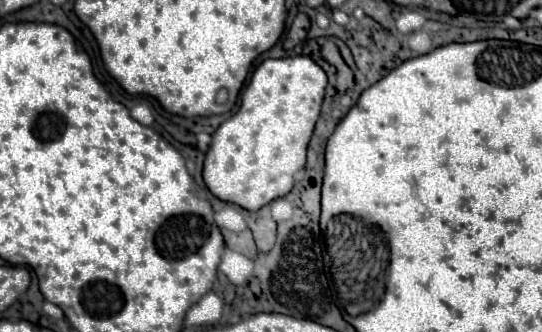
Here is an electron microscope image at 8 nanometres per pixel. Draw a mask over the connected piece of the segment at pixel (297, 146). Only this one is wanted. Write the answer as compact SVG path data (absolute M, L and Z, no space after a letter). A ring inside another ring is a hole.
M309 57L265 59L243 89L239 111L213 133L203 163L207 189L217 199L247 211L259 211L273 199L285 197L293 189L295 173L305 167L305 153L321 111L325 87L325 71Z

